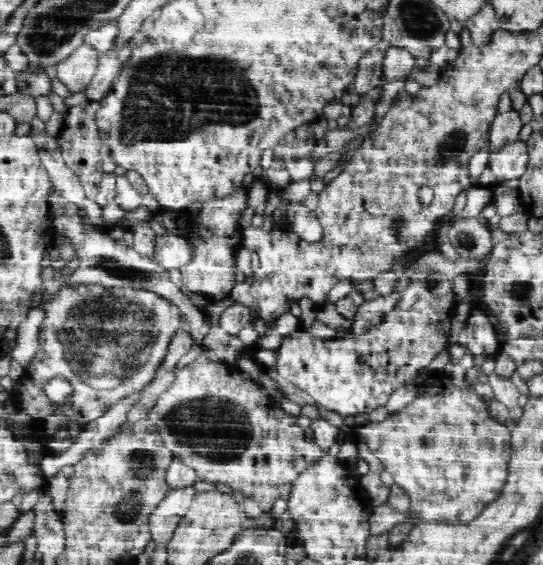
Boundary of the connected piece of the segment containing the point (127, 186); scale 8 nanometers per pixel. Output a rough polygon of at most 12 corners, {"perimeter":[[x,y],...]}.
{"perimeter":[[115,175],[114,202],[125,211],[150,214],[170,210],[154,191],[136,189],[126,175]]}

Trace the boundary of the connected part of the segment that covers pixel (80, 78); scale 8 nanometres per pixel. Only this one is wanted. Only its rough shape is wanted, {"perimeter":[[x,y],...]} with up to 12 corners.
{"perimeter":[[78,41],[57,65],[58,80],[72,93],[86,90],[99,51]]}

